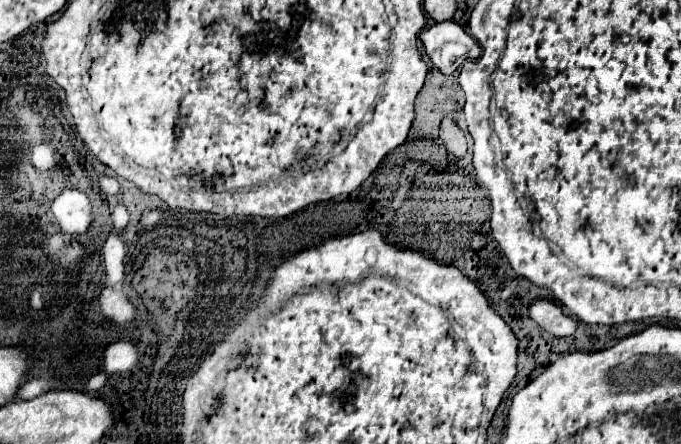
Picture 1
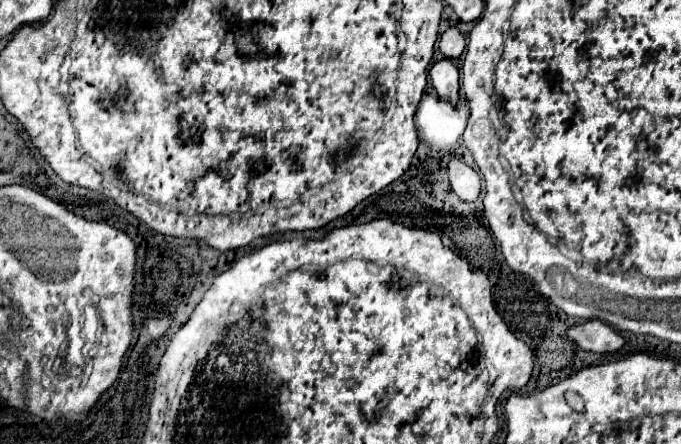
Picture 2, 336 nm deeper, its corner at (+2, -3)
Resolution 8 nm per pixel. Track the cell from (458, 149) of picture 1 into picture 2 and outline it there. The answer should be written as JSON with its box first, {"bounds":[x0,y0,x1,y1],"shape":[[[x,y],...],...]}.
{"bounds":[448,155,480,203],"shape":[[[452,155],[448,161],[448,177],[454,193],[466,201],[472,203],[480,193],[480,175],[468,167],[458,155]]]}

